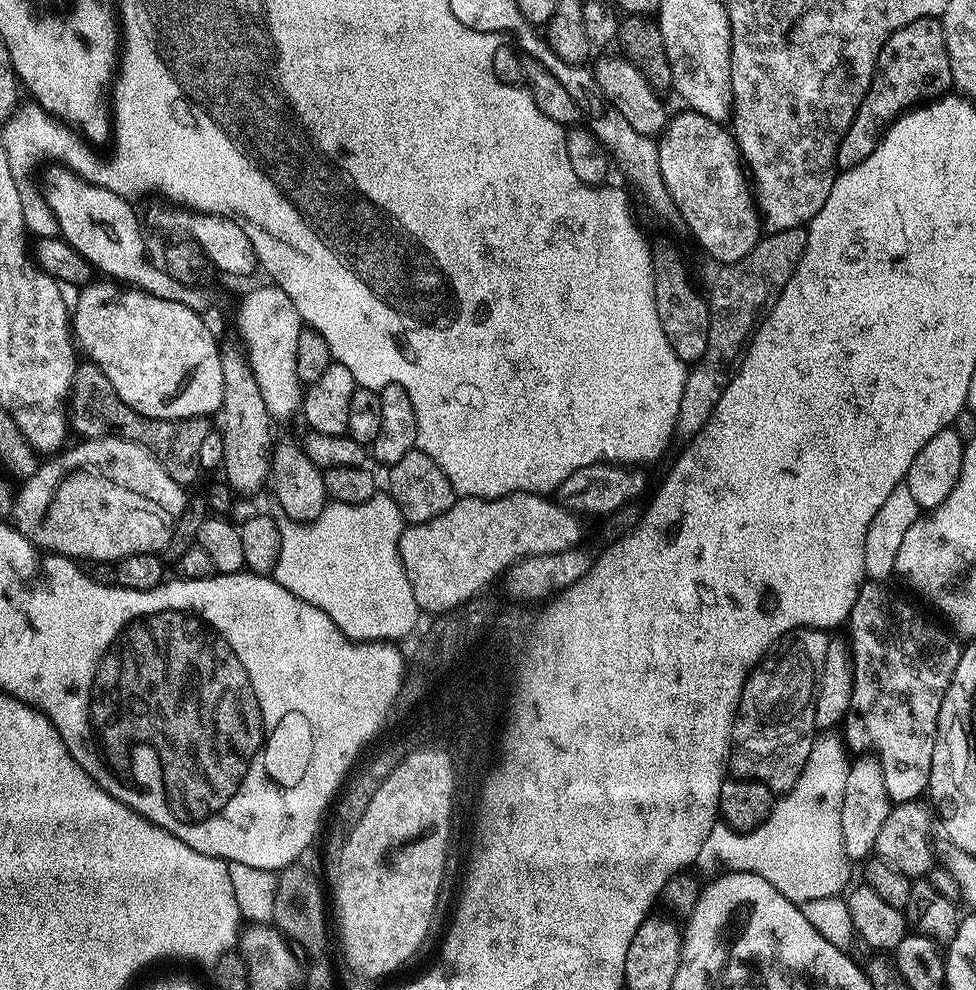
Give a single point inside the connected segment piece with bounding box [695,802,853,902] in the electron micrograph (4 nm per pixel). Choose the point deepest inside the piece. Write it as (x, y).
(803, 857)

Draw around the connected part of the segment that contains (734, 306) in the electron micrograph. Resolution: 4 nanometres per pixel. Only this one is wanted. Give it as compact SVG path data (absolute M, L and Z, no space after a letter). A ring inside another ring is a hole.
M803 227L769 232L761 235L750 254L719 269L720 273L712 284L712 296L707 297L706 354L702 354L702 358L695 361L686 372L686 388L691 393L690 400L696 404L704 404L705 413L712 412L714 406L718 406L722 390L726 390L726 386L730 386L732 379L739 374L744 355L748 353L748 341L752 339L757 324L767 316L774 302L778 302L786 282L790 282L806 250L807 237L808 233Z

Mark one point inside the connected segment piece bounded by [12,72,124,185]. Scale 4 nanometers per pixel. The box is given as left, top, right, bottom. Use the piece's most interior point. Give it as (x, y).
(71, 147)

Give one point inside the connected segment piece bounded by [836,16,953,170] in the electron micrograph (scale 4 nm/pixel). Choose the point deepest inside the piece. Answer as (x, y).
(913, 67)

